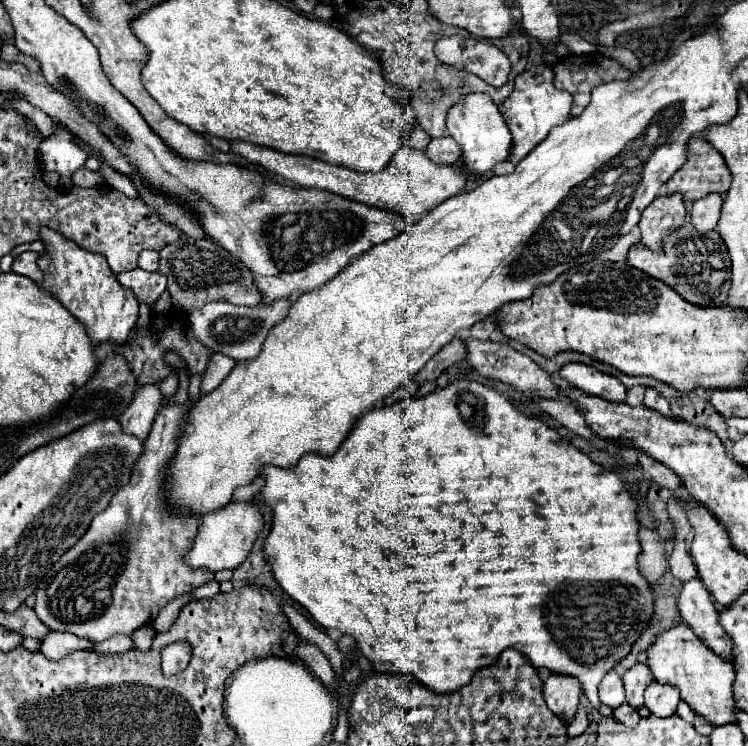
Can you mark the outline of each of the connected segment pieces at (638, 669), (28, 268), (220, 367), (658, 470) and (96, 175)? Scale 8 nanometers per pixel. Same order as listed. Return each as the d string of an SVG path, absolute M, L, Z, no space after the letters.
M636 663L632 669L624 673L622 679L624 679L624 689L626 689L626 703L638 711L640 707L644 707L642 693L652 683L650 669L642 663Z
M26 251L22 255L18 255L12 263L12 271L18 273L18 275L24 275L28 279L32 279L34 283L40 283L42 281L42 271L38 267L38 253L32 253L32 251Z
M214 355L202 375L202 395L214 391L226 379L226 375L234 369L234 365L236 365L234 359L226 355Z
M638 455L638 465L640 465L642 471L648 473L648 477L654 479L660 487L666 487L666 489L670 489L670 491L678 489L678 485L680 485L678 475L676 475L674 471L670 471L666 465L658 463L656 459L652 459L652 457L648 457L648 455Z
M80 167L72 175L72 183L76 187L98 187L98 185L104 185L106 183L106 177L100 171L90 171L86 167Z

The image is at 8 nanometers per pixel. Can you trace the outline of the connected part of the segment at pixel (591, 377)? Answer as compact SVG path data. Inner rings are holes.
M568 363L560 369L560 377L564 377L572 387L586 391L588 395L594 395L612 403L626 401L626 387L616 377L604 375L590 365Z

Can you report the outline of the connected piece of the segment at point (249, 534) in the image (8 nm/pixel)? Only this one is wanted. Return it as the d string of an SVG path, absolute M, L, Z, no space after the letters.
M248 501L230 503L220 511L208 513L202 517L194 545L192 545L190 553L186 555L186 563L190 567L206 567L210 571L236 569L238 565L242 565L246 561L256 537L262 531L262 525L264 525L264 521L262 521L260 509Z

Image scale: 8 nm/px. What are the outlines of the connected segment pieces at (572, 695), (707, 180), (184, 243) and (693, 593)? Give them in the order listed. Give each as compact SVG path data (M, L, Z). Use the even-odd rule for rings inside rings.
M552 673L544 683L544 701L548 709L558 715L566 725L574 721L580 699L580 683L570 675Z
M702 135L690 141L688 151L688 161L666 183L668 193L682 191L686 201L696 201L708 193L726 195L730 189L730 171L724 157Z
M182 235L172 245L166 245L160 251L160 273L168 277L172 303L182 309L198 309L210 301L226 301L246 307L262 303L262 293L258 291L258 287L254 287L250 269L210 239L190 239Z
M698 577L684 583L678 607L682 621L698 635L698 639L702 639L716 655L722 655L722 659L732 663L732 643L718 623L718 611L710 601L708 589Z

